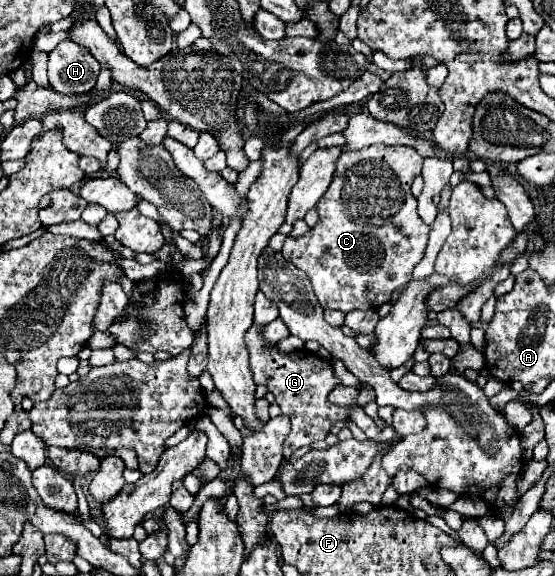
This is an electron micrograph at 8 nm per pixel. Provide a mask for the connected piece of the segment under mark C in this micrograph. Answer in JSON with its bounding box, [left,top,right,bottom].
[281,145,429,313]

